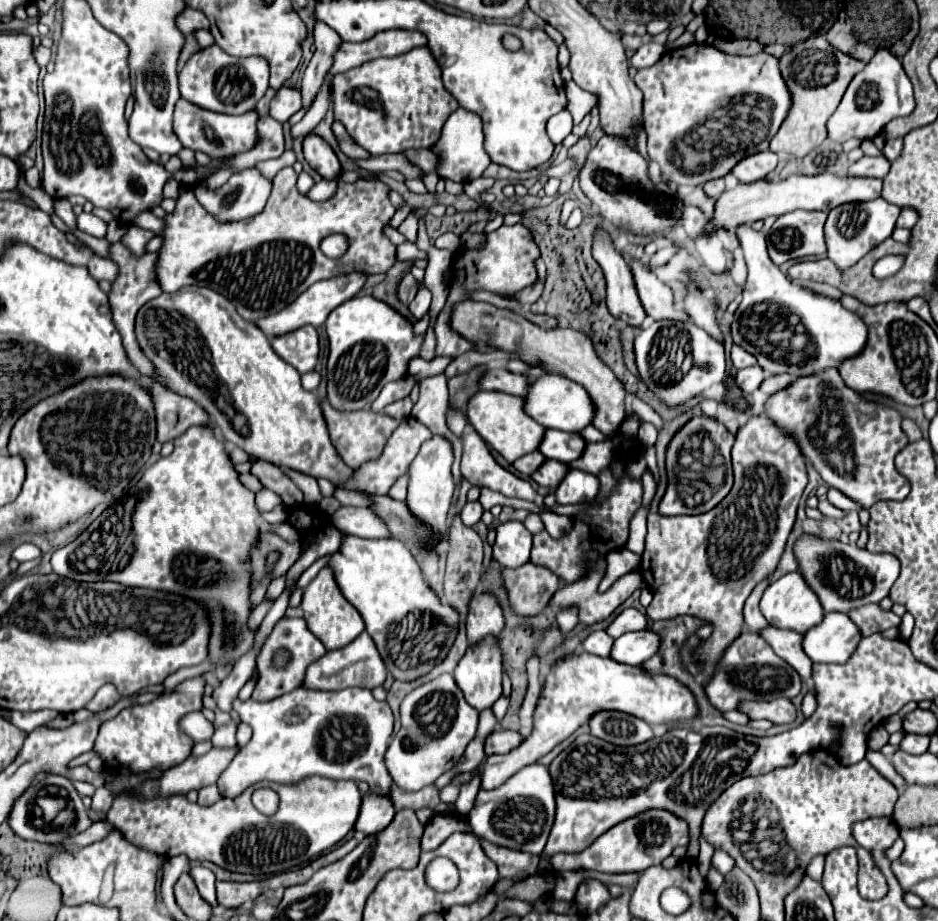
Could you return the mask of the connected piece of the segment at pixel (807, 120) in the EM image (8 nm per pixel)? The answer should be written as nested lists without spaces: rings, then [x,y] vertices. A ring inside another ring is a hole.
[[[816,36],[810,44],[808,40],[794,44],[788,52],[784,52],[778,58],[778,64],[780,74],[784,76],[784,82],[792,92],[792,108],[788,110],[788,116],[780,126],[778,134],[770,140],[770,150],[788,152],[796,158],[802,158],[826,140],[828,118],[838,108],[842,94],[850,80],[854,78],[854,74],[860,72],[866,64],[832,48],[822,36]]]

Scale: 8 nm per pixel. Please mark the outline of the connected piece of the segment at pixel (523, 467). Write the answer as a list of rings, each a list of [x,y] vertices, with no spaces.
[[[530,452],[530,454],[526,454],[526,456],[520,456],[518,460],[514,460],[512,462],[512,466],[518,470],[518,472],[522,472],[522,474],[532,474],[542,462],[544,462],[546,458],[542,456],[542,452]]]

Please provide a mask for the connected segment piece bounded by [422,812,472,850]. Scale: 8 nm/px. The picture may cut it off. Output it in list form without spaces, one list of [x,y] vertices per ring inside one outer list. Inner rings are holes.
[[[436,814],[426,824],[424,836],[422,836],[422,850],[434,850],[438,848],[450,834],[454,832],[472,832],[470,824],[462,820],[458,814]]]

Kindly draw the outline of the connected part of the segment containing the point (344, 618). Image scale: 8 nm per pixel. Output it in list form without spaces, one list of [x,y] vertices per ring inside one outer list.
[[[322,568],[318,576],[310,582],[310,586],[304,590],[302,596],[302,610],[304,610],[304,620],[312,634],[326,646],[326,650],[338,650],[350,644],[356,636],[364,632],[364,620],[360,612],[342,596],[334,582],[334,574],[330,568]]]

